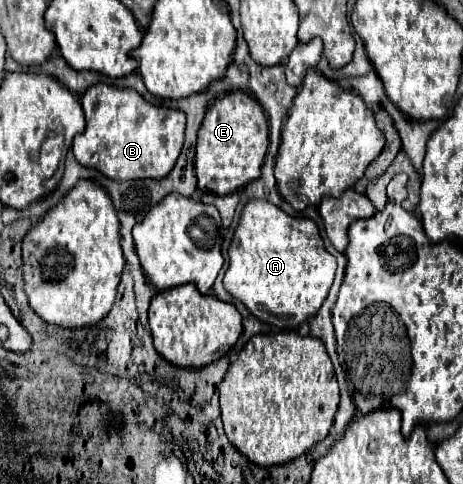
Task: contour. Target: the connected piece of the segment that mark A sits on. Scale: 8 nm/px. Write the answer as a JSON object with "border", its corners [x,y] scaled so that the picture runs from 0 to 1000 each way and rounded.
{"border":[[[540,411],[492,510],[497,548],[484,597],[523,622],[549,655],[605,680],[635,680],[678,655],[708,614],[726,564],[726,535],[700,514],[674,452],[626,448],[579,411]]]}

